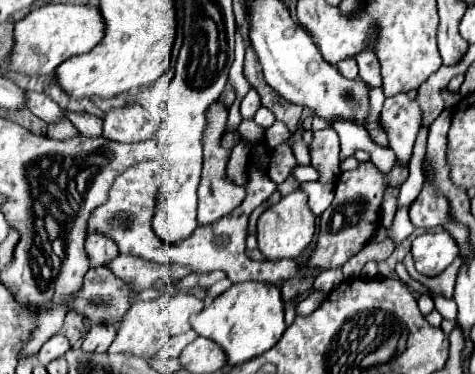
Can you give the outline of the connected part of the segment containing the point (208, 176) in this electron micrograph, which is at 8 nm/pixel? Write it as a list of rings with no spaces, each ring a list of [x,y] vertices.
[[[214,103],[208,111],[208,129],[202,139],[204,158],[200,187],[198,187],[198,223],[200,225],[210,225],[210,223],[222,219],[224,215],[232,213],[246,197],[246,189],[234,185],[226,177],[226,165],[231,150],[222,148],[219,143],[225,133],[226,117],[228,117],[228,113],[226,113],[224,105],[220,105],[220,103]]]

